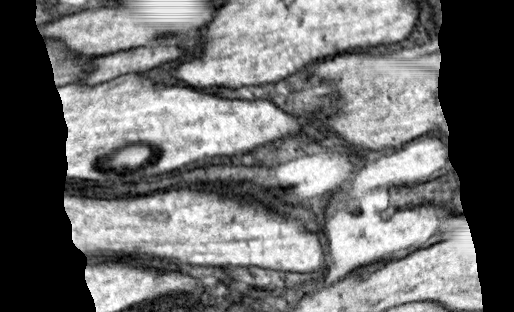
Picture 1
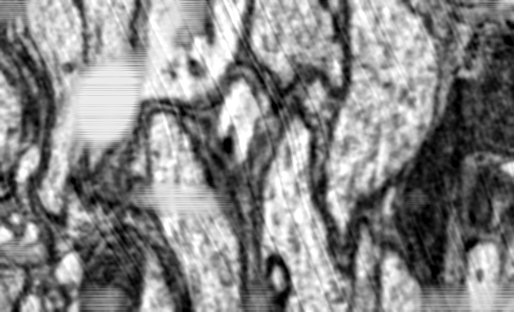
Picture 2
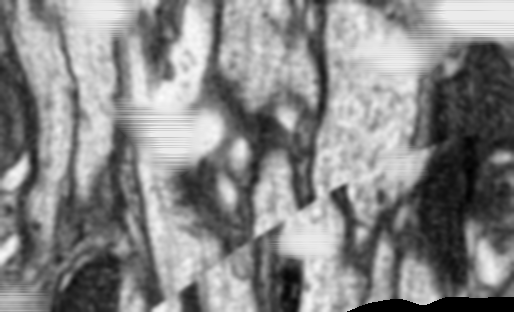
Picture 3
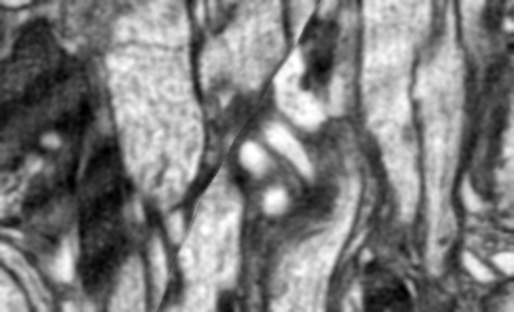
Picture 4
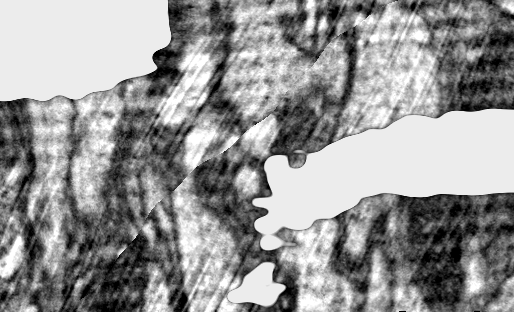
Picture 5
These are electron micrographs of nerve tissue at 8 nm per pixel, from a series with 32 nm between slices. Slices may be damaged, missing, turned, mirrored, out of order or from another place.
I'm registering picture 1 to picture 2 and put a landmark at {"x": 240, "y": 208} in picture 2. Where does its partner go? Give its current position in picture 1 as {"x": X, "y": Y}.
{"x": 214, "y": 182}

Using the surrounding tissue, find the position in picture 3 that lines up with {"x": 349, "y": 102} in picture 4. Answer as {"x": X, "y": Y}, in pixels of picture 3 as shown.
{"x": 128, "y": 92}

